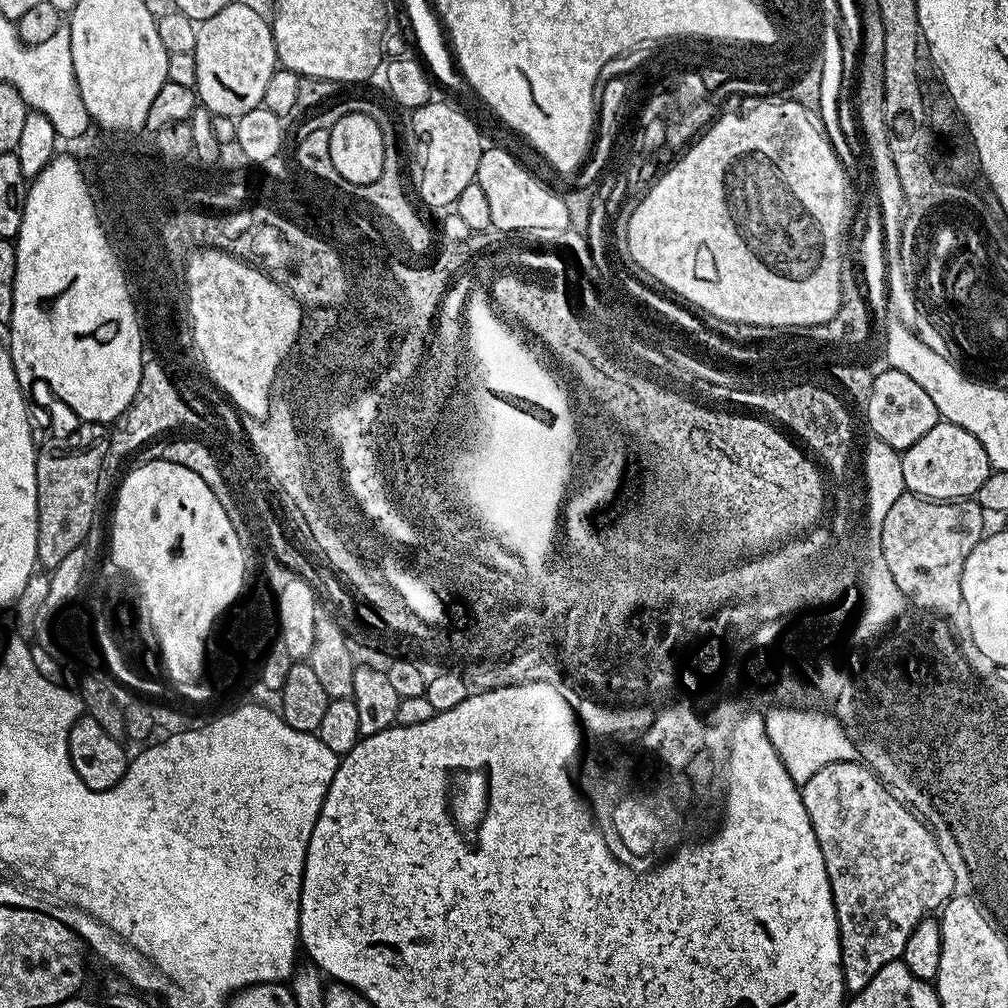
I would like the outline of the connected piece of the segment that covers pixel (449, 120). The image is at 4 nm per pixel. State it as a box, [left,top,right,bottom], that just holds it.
[411,102,486,210]

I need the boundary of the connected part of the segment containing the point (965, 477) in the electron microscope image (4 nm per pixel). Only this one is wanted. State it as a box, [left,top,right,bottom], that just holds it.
[900,422,990,500]

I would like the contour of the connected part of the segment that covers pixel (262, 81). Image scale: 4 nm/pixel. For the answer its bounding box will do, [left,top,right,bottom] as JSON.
[196,2,278,117]

